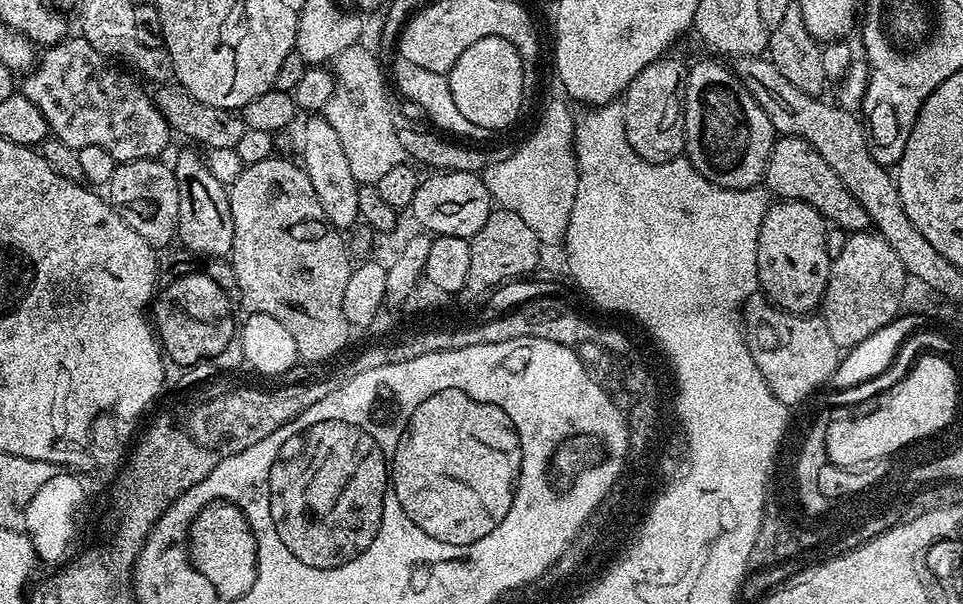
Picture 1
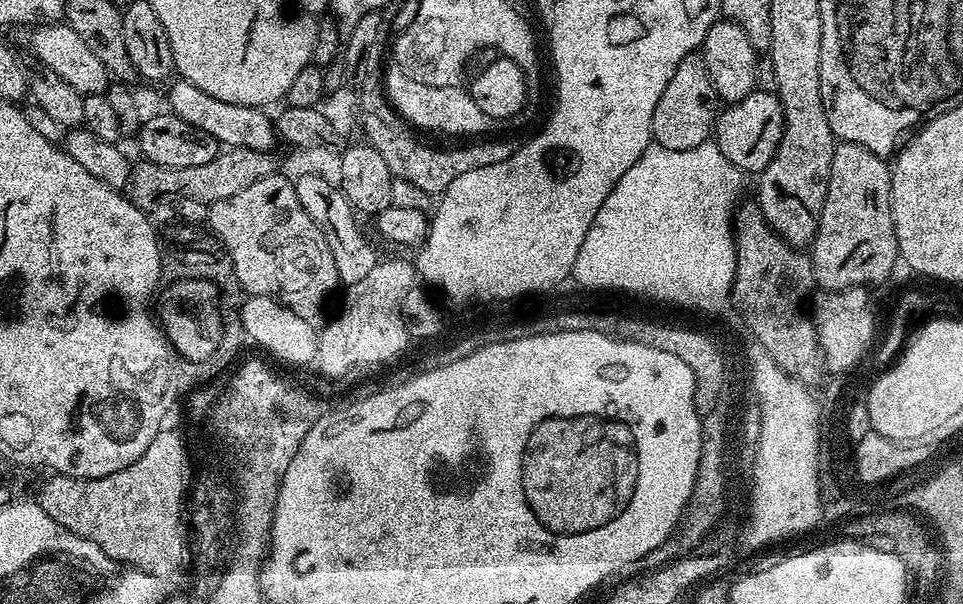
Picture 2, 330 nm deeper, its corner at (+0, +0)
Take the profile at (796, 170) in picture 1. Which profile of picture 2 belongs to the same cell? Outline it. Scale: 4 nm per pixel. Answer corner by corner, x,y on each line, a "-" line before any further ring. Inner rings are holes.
753,90
746,98
729,103
716,117
714,143
745,174
759,174
772,161
784,133
784,111
775,92

